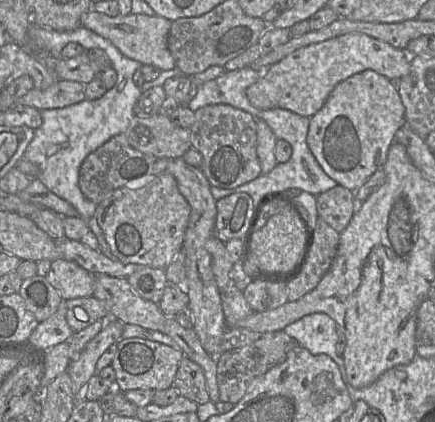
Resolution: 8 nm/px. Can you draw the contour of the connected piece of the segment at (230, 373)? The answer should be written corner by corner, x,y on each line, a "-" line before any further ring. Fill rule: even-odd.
279,330
264,333
259,339
249,345
231,349
216,356
220,401
230,402
234,405
238,403
256,378
282,363
287,357
287,353
297,345
299,344
294,338
291,338
283,330

